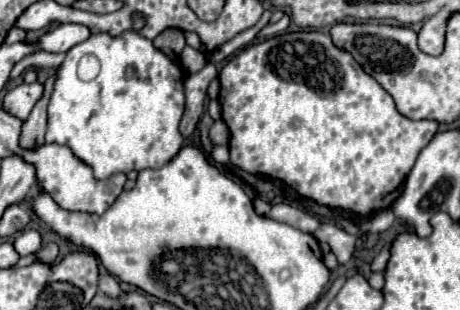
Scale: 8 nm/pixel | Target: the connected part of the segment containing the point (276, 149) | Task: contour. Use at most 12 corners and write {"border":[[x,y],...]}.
{"border":[[320,31],[220,71],[230,163],[358,215],[438,131]]}

